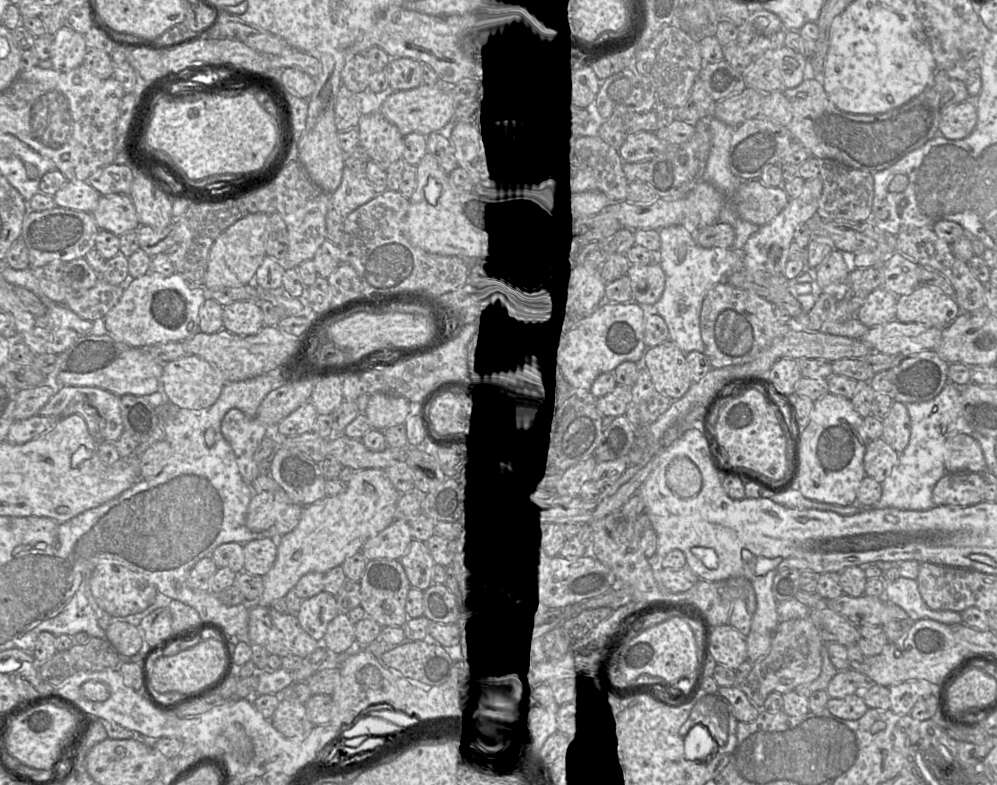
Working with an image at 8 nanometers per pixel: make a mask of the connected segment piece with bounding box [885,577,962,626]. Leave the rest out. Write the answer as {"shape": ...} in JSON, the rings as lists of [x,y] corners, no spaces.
{"shape":[[[899,577],[886,583],[885,599],[904,609],[913,621],[931,619],[950,626],[962,623],[960,612],[937,611],[929,608],[922,599],[914,579]]]}

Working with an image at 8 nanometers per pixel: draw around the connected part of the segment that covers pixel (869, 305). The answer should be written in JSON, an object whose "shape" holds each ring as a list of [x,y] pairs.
{"shape":[[[884,288],[874,290],[865,298],[865,303],[858,310],[856,319],[868,328],[894,320],[898,297]]]}

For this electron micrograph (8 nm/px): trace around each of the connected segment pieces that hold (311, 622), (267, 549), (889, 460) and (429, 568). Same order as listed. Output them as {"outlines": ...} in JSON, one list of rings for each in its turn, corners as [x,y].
{"outlines":[[[[325,591],[304,599],[296,614],[302,629],[322,642],[329,623],[340,613],[336,597]]],[[[255,539],[243,545],[244,572],[263,577],[272,568],[277,557],[278,540]]],[[[881,438],[867,442],[863,458],[866,476],[882,483],[897,464],[899,454]]],[[[413,539],[399,562],[413,588],[424,591],[433,584],[433,568],[436,563],[425,542]]]]}

